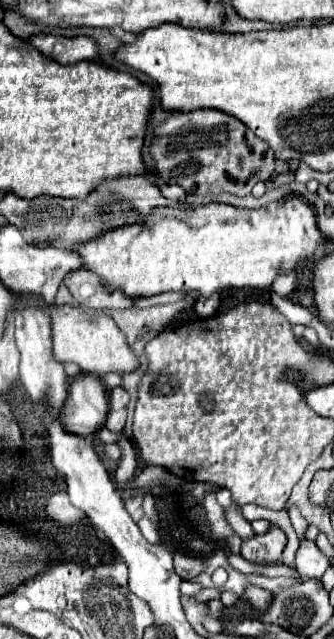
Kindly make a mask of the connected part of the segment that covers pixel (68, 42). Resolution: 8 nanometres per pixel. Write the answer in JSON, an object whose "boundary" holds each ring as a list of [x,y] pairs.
{"boundary":[[[39,33],[29,39],[29,43],[43,53],[45,57],[57,61],[57,63],[79,63],[85,59],[99,61],[97,43],[91,37],[61,37],[51,33]]]}

